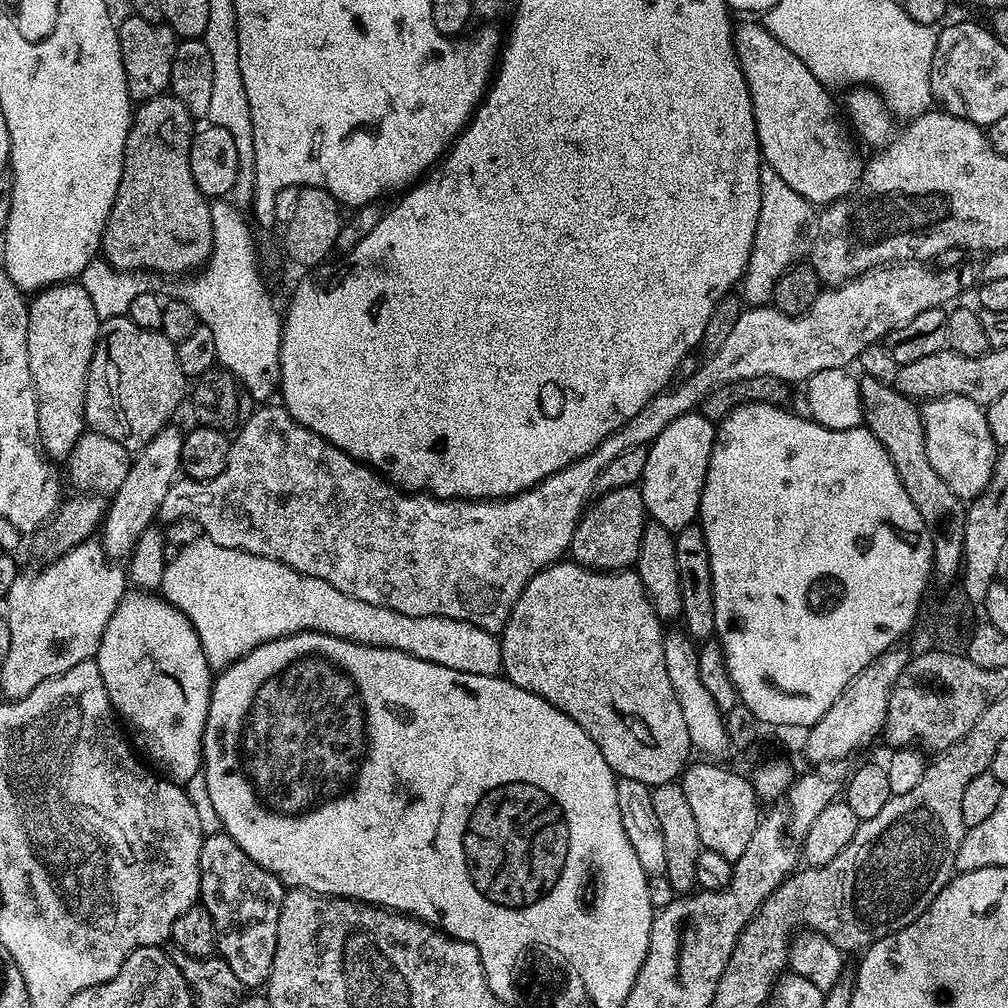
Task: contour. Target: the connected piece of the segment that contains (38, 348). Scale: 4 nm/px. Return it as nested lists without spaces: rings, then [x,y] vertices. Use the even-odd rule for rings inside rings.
[[[65,282],[62,284],[51,284],[49,288],[42,288],[28,300],[28,353],[30,354],[30,378],[34,382],[36,401],[38,402],[38,428],[40,430],[40,442],[49,460],[53,462],[67,461],[68,456],[74,450],[74,446],[80,441],[80,437],[86,431],[84,422],[84,407],[86,406],[86,386],[88,385],[88,367],[94,358],[96,344],[100,341],[101,319],[90,296],[80,282]]]

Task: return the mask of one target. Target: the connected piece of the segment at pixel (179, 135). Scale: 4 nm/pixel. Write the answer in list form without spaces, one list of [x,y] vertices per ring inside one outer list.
[[[165,94],[143,101],[133,111],[130,134],[124,147],[122,178],[118,194],[104,227],[102,256],[112,268],[122,272],[149,272],[172,276],[175,272],[192,274],[203,269],[211,258],[214,230],[211,229],[209,197],[198,190],[194,174],[190,172],[190,146],[194,135],[194,118],[182,106],[177,96]]]

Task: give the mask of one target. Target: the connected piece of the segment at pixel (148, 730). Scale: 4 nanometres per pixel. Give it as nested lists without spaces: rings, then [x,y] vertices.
[[[148,590],[125,591],[118,610],[110,622],[106,622],[106,630],[102,630],[102,642],[94,659],[117,717],[127,727],[128,724],[132,727],[138,748],[140,744],[139,751],[151,761],[155,771],[165,780],[181,786],[188,786],[195,776],[197,779],[204,762],[204,731],[210,710],[214,670],[202,652],[202,642],[190,618],[186,618],[186,614],[165,600],[163,595]]]

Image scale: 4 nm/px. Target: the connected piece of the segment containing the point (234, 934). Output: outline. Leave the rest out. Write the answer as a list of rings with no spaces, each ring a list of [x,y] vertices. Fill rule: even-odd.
[[[223,830],[209,831],[205,835],[202,842],[202,854],[200,855],[200,898],[199,903],[203,904],[206,910],[210,910],[210,918],[214,922],[214,930],[216,931],[216,950],[221,960],[224,960],[230,966],[230,970],[234,970],[238,982],[244,984],[245,989],[256,990],[259,986],[267,985],[268,976],[272,973],[274,966],[274,950],[278,942],[278,914],[282,910],[282,902],[284,901],[284,893],[286,891],[284,883],[280,881],[274,874],[270,874],[270,870],[262,870],[262,866],[258,866],[258,862],[254,862],[250,858],[250,854],[246,854],[246,850],[242,850],[242,846],[238,846],[238,842],[234,842],[234,838],[230,838],[227,832]]]

